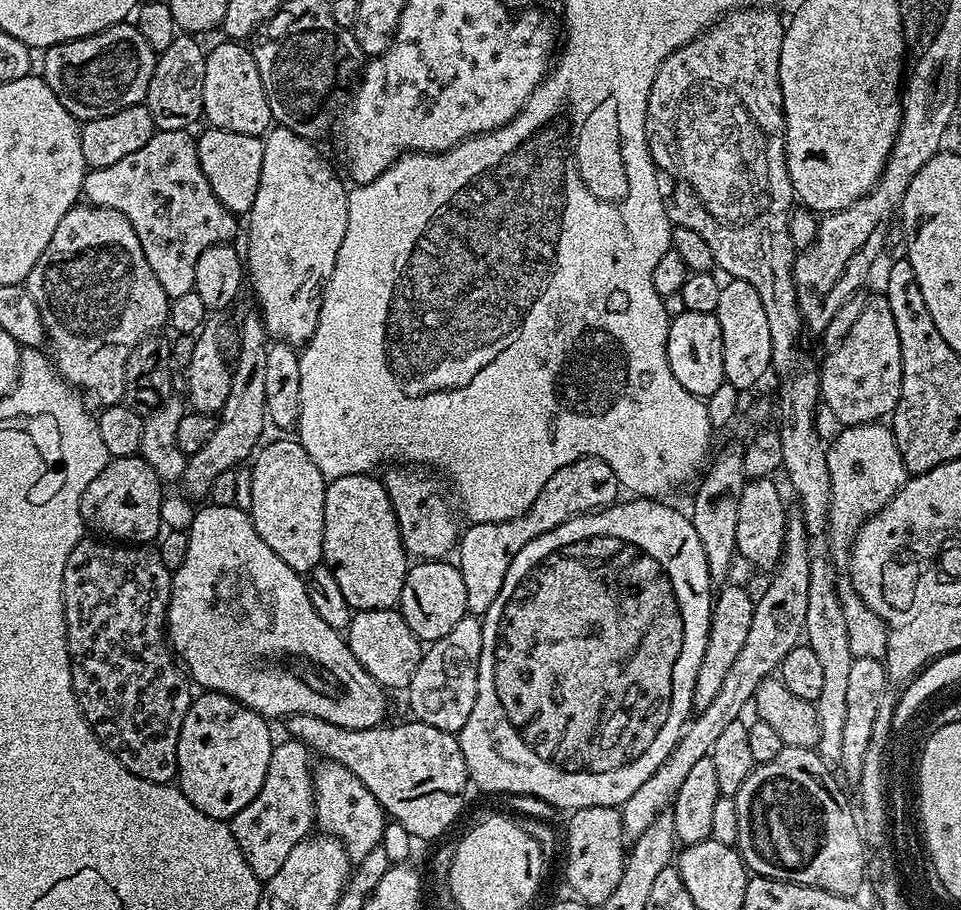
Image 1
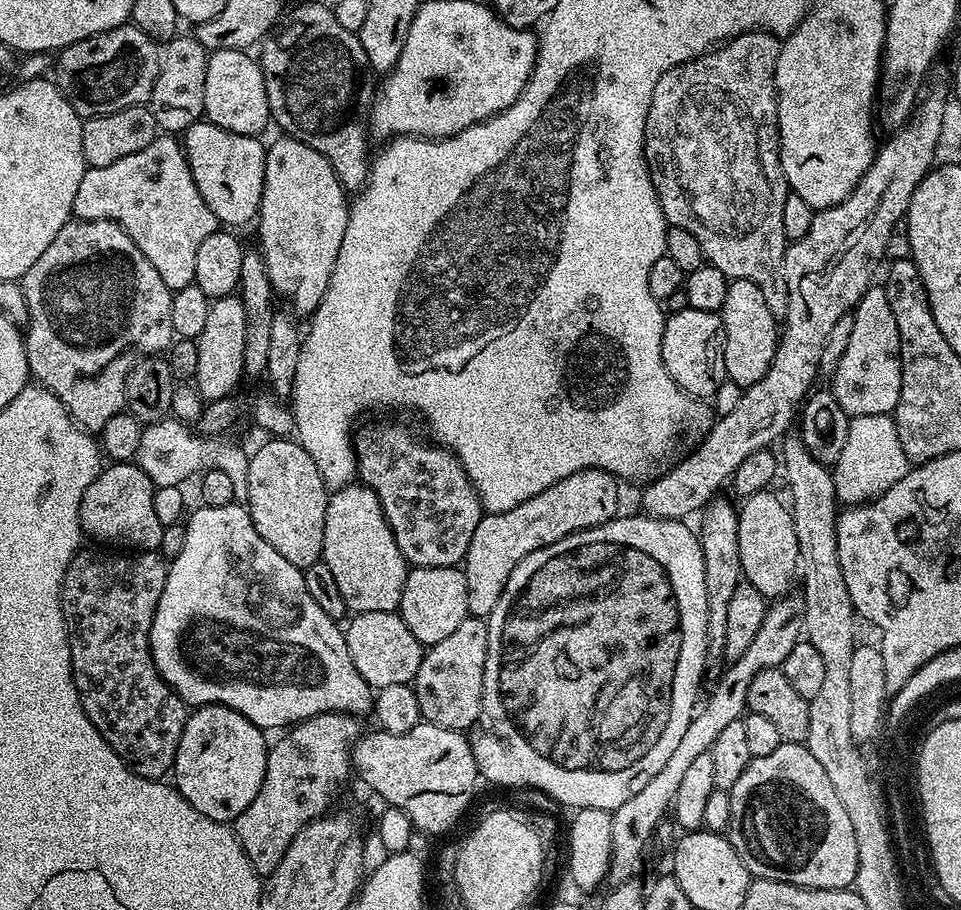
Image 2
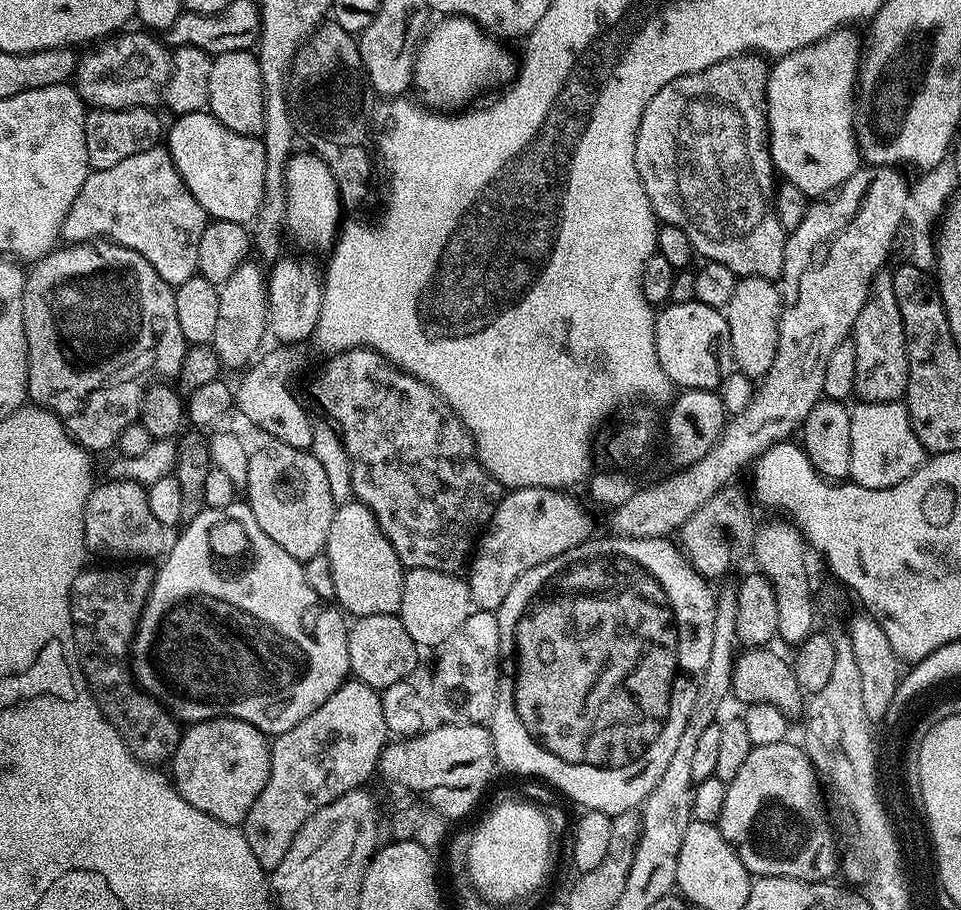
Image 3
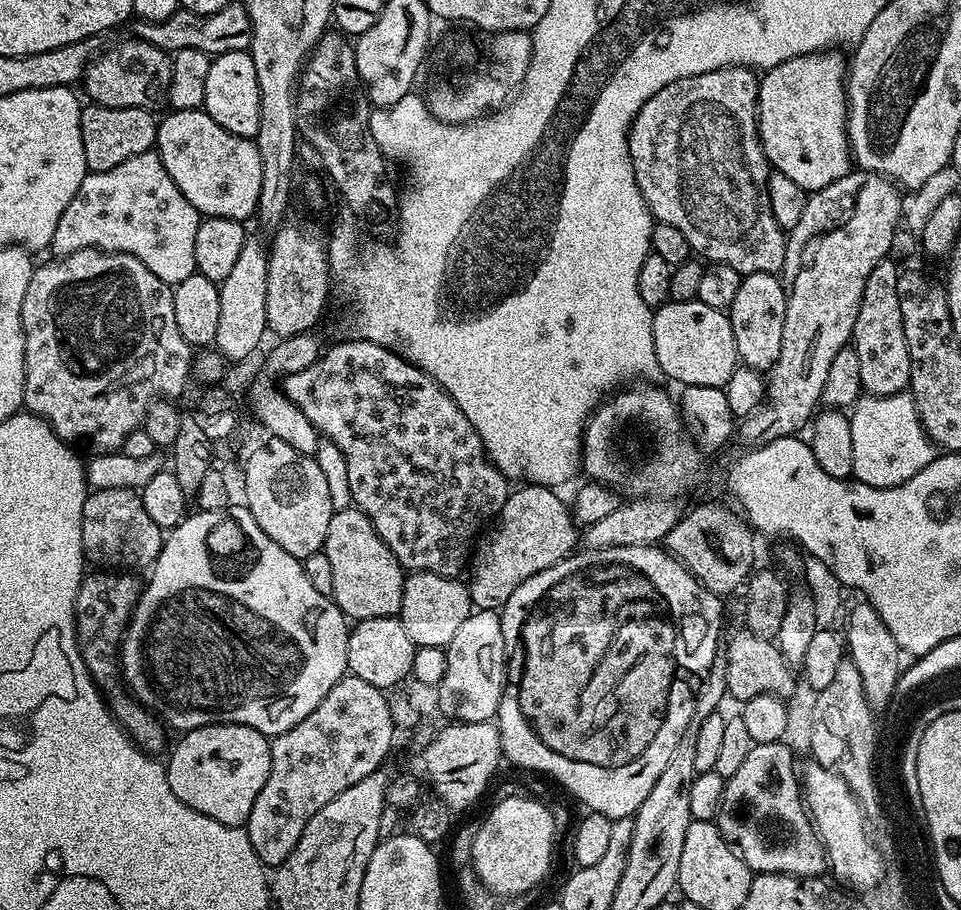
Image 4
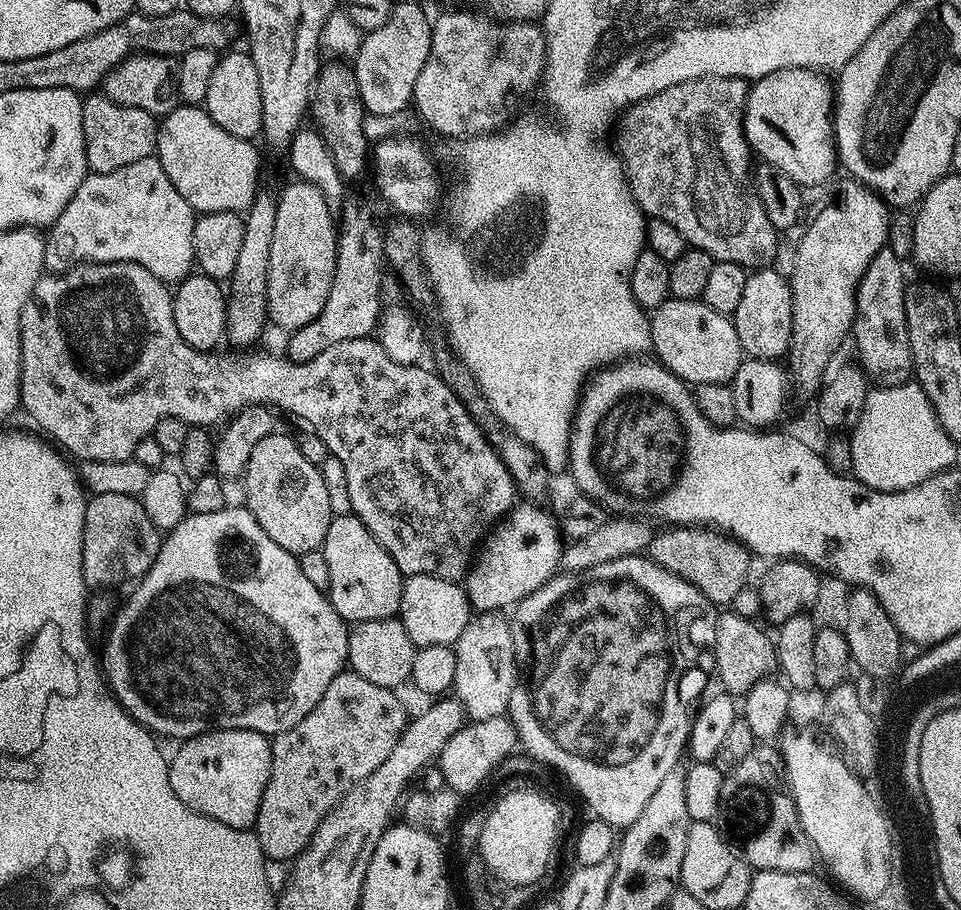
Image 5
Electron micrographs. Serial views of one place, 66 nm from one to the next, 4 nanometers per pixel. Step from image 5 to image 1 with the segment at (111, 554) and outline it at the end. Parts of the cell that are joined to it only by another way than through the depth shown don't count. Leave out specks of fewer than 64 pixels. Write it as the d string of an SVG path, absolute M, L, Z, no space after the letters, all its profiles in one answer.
M139 454L135 456L118 456L109 459L108 464L102 470L102 474L98 474L98 478L94 478L94 482L90 482L90 486L86 486L86 494L82 494L80 513L85 525L91 531L93 528L94 531L101 532L104 535L101 537L111 538L116 542L127 542L132 546L148 546L162 532L160 522L162 491L160 492L160 488L162 488L162 482L158 478L158 474L154 474L150 462L146 462L143 456Z

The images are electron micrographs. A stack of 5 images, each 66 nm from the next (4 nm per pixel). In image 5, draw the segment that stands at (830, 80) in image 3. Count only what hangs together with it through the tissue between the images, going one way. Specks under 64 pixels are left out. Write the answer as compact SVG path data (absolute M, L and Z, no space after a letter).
M787 68L786 70L778 70L774 74L766 74L760 80L755 81L755 83L749 87L748 101L745 102L744 132L751 151L755 153L757 157L760 155L759 159L763 161L763 163L774 165L778 170L782 170L782 174L786 174L793 180L793 182L803 186L805 189L812 188L815 186L815 184L826 183L825 185L827 185L829 181L833 179L833 177L831 178L832 171L837 171L838 168L838 161L836 159L836 138L832 134L834 88L830 83L830 80L827 80L827 78L824 76L827 75L825 75L823 71L815 68Z

